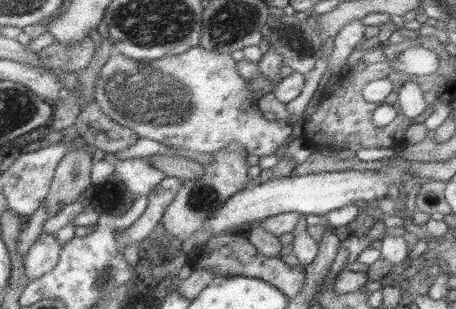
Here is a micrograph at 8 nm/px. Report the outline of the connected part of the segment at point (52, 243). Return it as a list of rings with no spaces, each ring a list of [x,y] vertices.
[[[42,230],[28,248],[23,257],[27,283],[48,273],[57,264],[61,245],[56,241],[55,233],[48,234]]]

